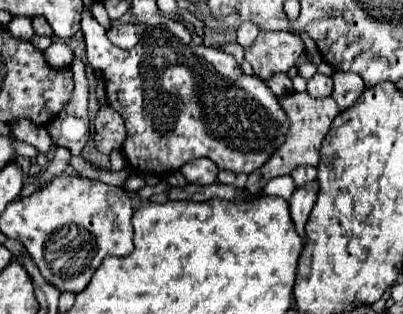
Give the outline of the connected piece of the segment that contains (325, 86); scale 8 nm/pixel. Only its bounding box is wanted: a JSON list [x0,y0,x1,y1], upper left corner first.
[307,73,333,97]

